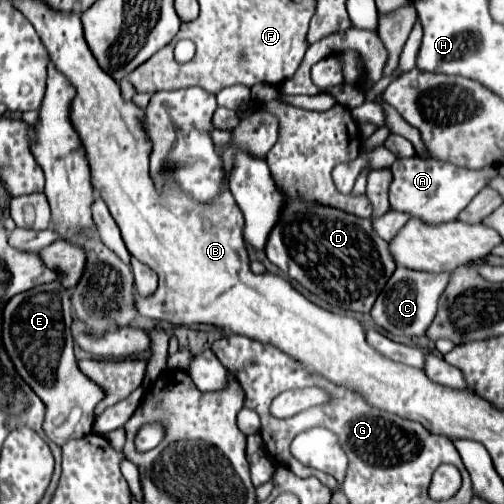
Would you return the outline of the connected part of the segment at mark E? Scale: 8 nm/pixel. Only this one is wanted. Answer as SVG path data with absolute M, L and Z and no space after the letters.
M33 287L31 291L11 297L7 303L19 303L21 307L3 309L3 347L21 375L21 379L39 395L47 405L47 415L43 429L47 437L63 445L67 439L79 439L91 433L91 423L95 417L95 407L107 397L107 393L87 375L81 373L73 355L71 337L71 295L65 287Z

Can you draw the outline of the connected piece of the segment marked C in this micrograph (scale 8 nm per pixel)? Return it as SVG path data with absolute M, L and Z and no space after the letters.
M399 265L395 269L395 273L391 275L391 279L387 281L385 289L379 293L379 297L371 309L373 321L393 335L405 335L405 337L425 335L427 327L431 325L431 321L437 315L437 303L449 283L449 275L451 273L413 271L413 269Z

